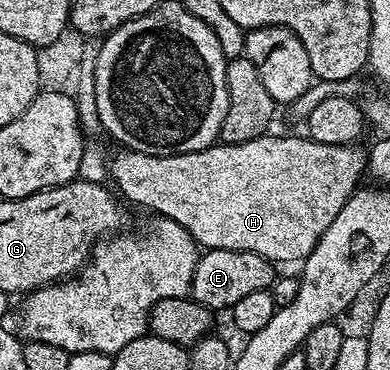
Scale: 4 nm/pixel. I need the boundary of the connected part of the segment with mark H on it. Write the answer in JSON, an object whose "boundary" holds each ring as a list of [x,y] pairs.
{"boundary":[[[266,132],[260,138],[247,140],[243,144],[214,144],[205,150],[187,152],[186,154],[144,154],[138,150],[121,148],[118,149],[119,152],[113,159],[112,157],[108,159],[107,174],[109,178],[113,177],[114,183],[112,182],[112,185],[122,199],[125,197],[127,201],[134,202],[137,206],[146,206],[147,209],[154,210],[152,212],[154,215],[175,220],[175,224],[187,228],[187,232],[196,240],[198,247],[205,250],[255,252],[274,264],[280,264],[280,262],[300,263],[313,251],[315,244],[319,244],[323,232],[327,232],[327,228],[331,228],[331,220],[335,220],[335,216],[339,216],[339,208],[343,208],[343,204],[347,204],[347,200],[353,195],[354,190],[362,185],[361,173],[363,176],[367,170],[367,154],[364,149],[361,151],[359,147],[360,145],[357,144],[347,146],[343,144],[319,144],[314,138],[308,136],[276,138],[273,132]]]}

